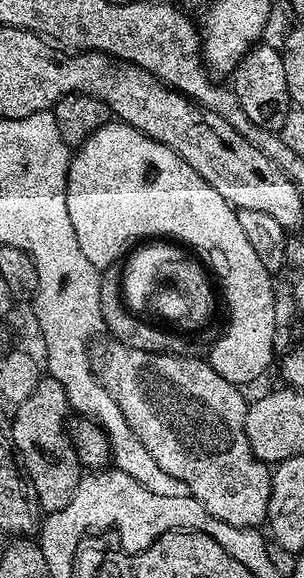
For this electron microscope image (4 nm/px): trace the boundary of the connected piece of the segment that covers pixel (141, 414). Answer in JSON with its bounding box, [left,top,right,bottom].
[90,338,273,529]

